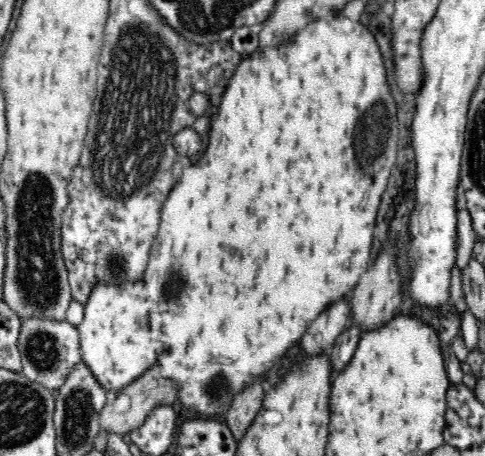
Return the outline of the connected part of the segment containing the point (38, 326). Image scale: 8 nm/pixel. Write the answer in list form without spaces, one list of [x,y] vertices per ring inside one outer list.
[[[21,317],[17,348],[22,362],[21,374],[51,391],[59,389],[69,369],[82,360],[79,331],[66,318],[59,321],[53,317]]]

